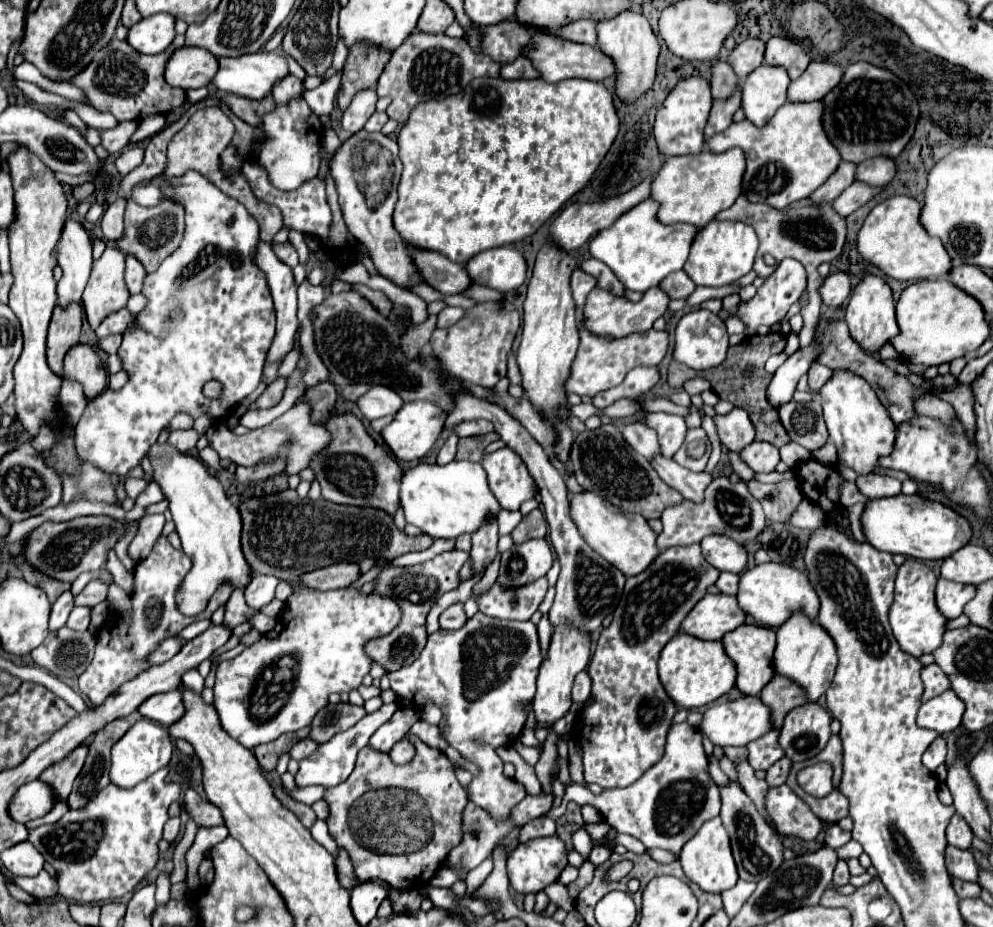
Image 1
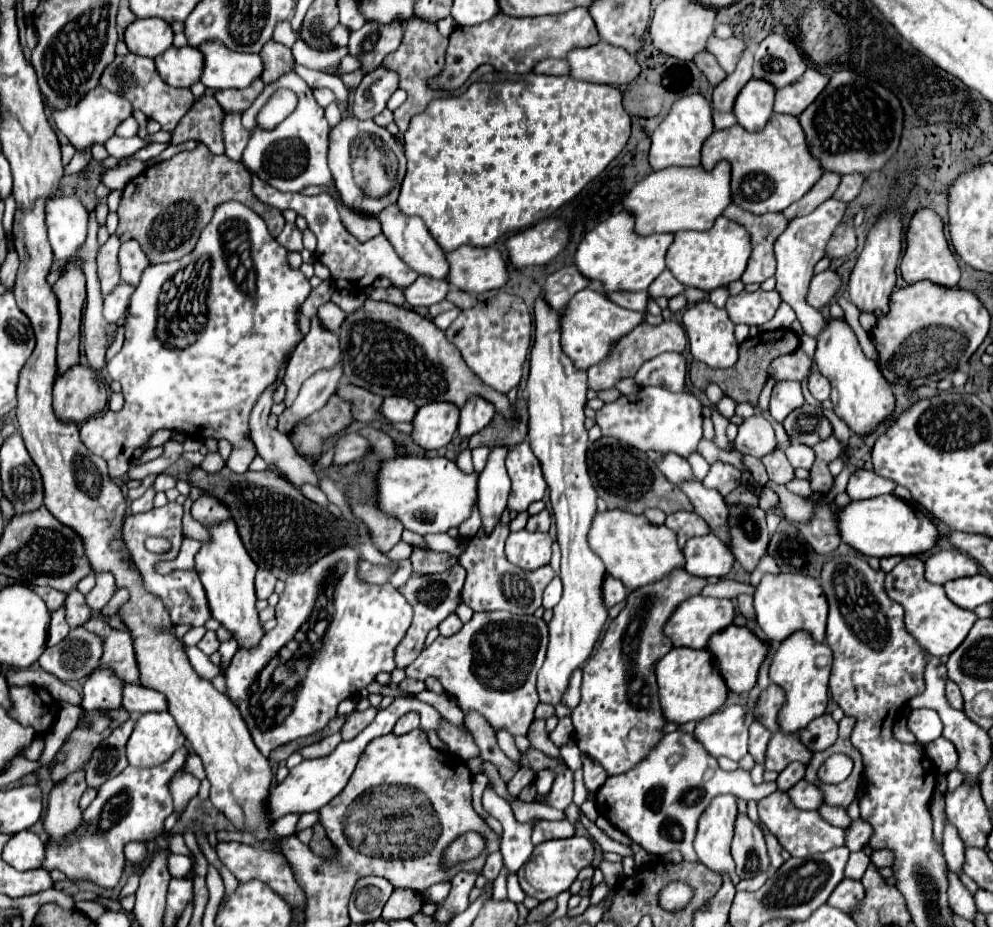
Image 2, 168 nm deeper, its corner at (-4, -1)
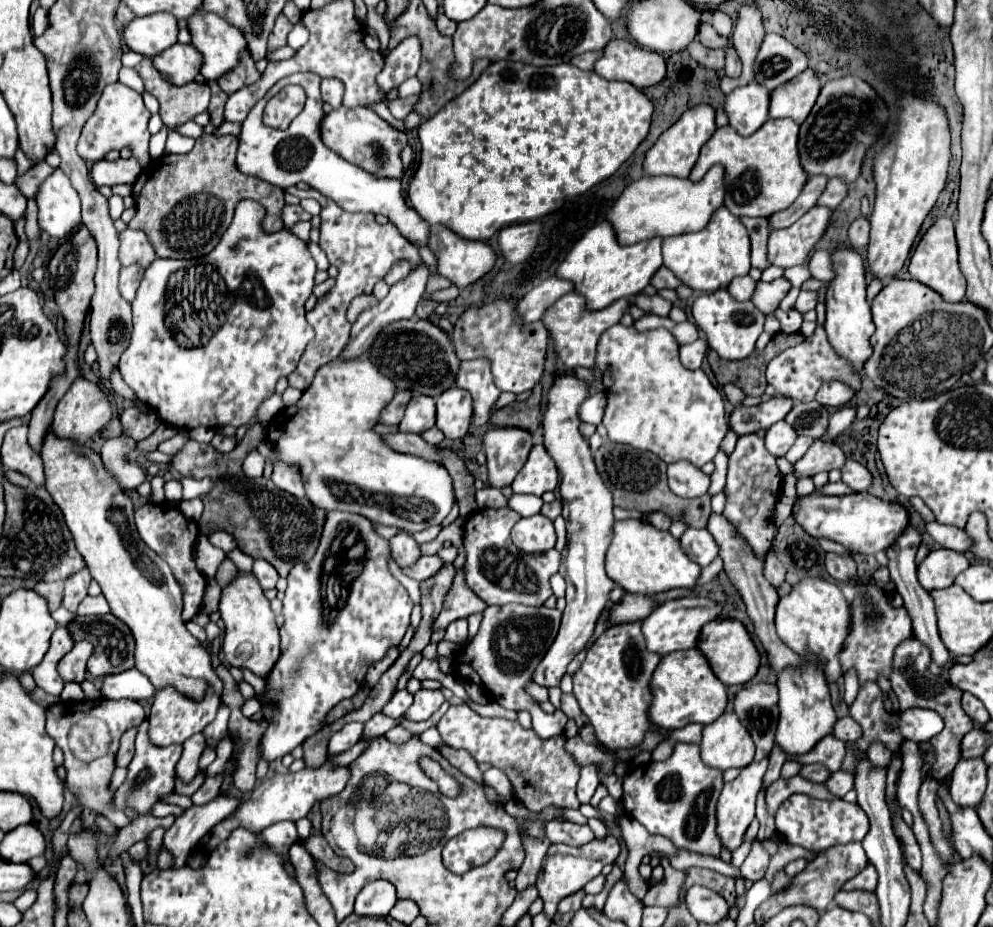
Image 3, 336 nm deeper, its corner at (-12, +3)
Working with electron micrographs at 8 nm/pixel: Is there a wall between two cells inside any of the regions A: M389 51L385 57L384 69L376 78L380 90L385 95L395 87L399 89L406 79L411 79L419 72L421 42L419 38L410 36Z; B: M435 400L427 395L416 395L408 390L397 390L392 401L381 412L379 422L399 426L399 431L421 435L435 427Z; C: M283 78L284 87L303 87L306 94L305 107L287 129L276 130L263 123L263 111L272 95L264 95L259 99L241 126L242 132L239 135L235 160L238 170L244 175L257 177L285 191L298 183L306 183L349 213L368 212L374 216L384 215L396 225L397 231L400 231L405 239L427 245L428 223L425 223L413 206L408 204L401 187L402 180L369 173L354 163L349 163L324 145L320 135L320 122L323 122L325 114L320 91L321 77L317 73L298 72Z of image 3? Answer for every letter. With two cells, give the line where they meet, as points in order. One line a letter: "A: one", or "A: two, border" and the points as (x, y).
A: one
B: two, border (412, 395), (404, 408), (404, 414), (398, 423), (399, 425)
C: one

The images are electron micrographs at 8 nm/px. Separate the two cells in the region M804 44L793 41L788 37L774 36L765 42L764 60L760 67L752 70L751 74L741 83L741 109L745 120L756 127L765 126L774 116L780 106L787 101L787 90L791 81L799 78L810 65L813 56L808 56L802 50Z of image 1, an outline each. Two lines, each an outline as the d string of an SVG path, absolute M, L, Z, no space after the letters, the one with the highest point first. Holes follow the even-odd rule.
M774 36L765 42L764 65L782 66L788 72L790 81L796 80L810 65L813 56L802 50L804 44L788 37Z
M760 65L741 83L741 109L745 120L756 127L765 126L780 106L787 101L791 84L782 66Z

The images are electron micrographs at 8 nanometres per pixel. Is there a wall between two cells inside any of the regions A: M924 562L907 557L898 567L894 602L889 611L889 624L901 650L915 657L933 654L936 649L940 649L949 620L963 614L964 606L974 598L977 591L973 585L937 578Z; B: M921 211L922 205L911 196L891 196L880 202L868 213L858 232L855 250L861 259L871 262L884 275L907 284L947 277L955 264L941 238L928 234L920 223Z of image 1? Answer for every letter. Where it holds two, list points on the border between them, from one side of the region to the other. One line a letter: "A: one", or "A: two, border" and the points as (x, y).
A: two, border (939, 578), (934, 589), (935, 603), (949, 619)
B: one

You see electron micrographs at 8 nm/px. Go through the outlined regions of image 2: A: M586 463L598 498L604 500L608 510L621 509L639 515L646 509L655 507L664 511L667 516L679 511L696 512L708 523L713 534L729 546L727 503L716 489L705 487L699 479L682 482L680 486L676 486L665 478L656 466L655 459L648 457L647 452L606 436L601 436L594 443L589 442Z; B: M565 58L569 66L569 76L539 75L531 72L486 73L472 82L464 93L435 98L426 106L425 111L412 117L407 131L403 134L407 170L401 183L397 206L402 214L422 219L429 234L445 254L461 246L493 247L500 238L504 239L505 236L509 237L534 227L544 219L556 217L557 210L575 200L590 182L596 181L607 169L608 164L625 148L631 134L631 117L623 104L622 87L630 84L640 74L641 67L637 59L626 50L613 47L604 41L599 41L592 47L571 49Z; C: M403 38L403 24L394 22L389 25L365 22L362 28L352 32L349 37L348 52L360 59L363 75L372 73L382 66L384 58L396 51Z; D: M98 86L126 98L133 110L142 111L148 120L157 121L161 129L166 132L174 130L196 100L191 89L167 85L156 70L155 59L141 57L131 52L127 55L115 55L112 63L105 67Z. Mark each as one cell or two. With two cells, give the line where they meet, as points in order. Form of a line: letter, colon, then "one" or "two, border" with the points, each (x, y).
A: two, border (679, 486), (689, 500), (693, 511)
B: two, border (568, 76), (590, 82), (611, 84), (621, 89)
C: one
D: one

